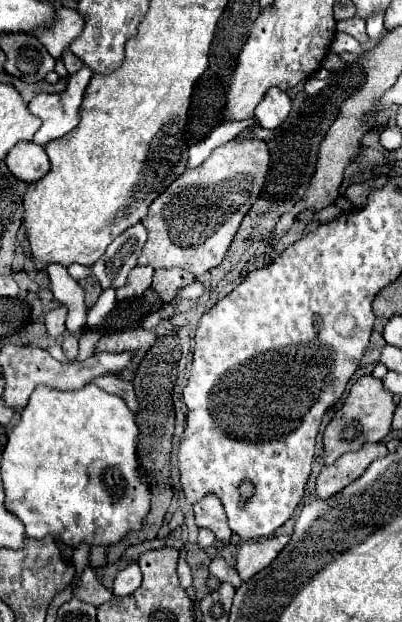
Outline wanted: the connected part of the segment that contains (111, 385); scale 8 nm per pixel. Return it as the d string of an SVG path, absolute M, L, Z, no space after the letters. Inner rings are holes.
M103 374L99 378L93 380L93 384L99 384L103 390L107 390L109 394L117 394L125 400L125 404L137 414L137 396L135 396L135 390L133 390L133 384L125 382L125 380L119 380L117 376L111 376L111 374Z

